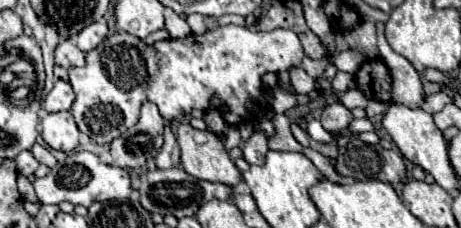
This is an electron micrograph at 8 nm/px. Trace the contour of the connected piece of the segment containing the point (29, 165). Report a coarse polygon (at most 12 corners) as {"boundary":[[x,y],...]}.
{"boundary":[[30,151],[16,157],[18,173],[30,177],[38,169],[38,161]]}

